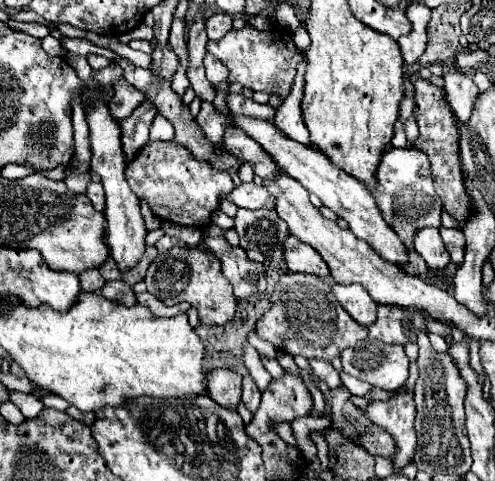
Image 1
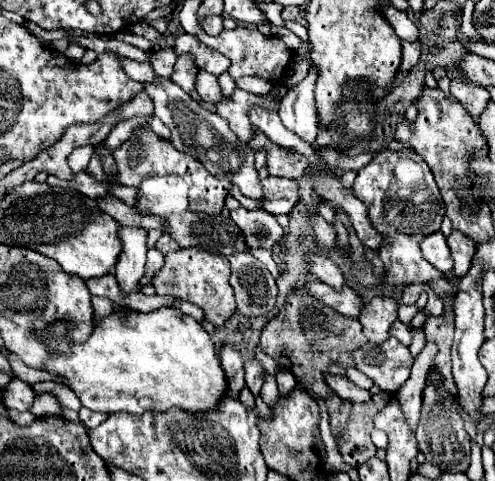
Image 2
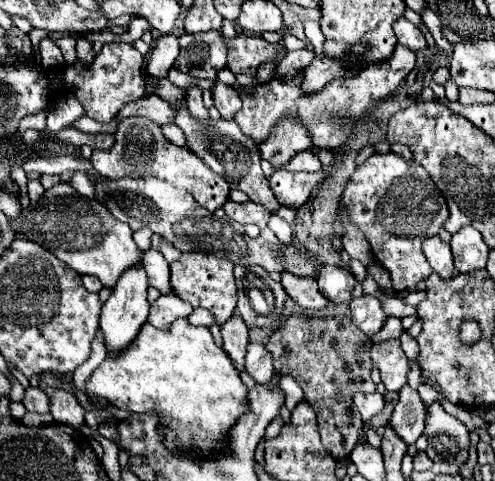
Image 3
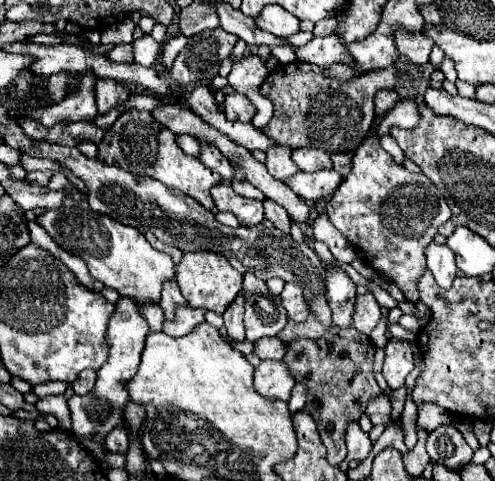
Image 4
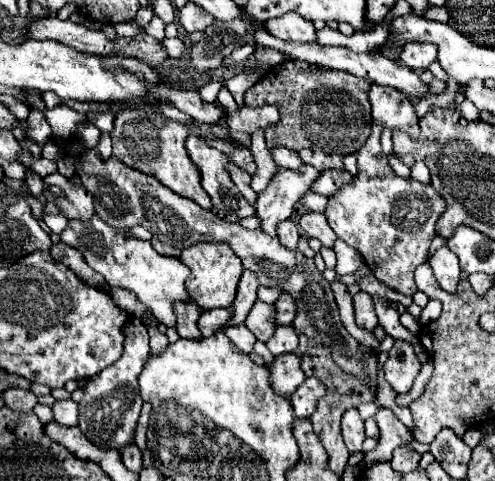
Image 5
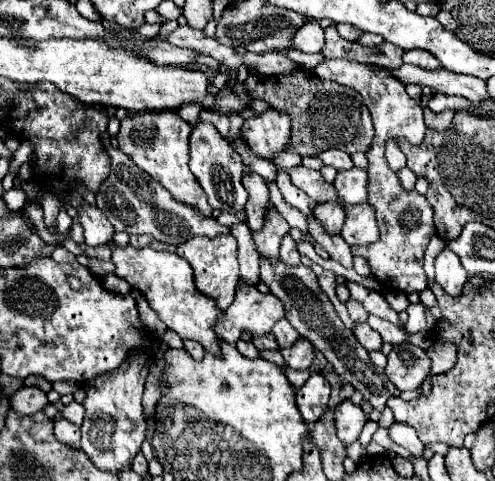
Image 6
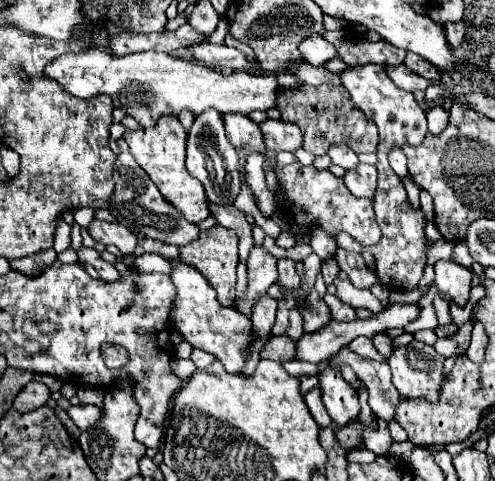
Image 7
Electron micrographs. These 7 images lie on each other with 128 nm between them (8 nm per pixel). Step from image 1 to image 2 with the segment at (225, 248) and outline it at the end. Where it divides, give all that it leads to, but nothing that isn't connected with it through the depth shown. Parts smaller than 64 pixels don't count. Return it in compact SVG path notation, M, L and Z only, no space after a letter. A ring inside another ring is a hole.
M236 252L228 256L228 260L232 268L230 286L238 310L244 316L268 314L274 308L278 294L274 276L250 252Z

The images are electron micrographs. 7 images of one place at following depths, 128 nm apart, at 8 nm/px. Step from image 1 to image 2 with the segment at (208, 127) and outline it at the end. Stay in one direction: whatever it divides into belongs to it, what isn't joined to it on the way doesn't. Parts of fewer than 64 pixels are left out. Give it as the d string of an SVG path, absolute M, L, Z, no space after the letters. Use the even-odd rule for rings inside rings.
M238 88L228 100L220 100L216 104L216 114L222 116L224 120L228 120L232 132L242 142L248 142L252 138L252 132L254 132L254 126L250 126L250 120L248 120L248 110L252 106L264 106L264 108L278 110L278 102L274 102L266 96L256 96L256 94L238 90Z

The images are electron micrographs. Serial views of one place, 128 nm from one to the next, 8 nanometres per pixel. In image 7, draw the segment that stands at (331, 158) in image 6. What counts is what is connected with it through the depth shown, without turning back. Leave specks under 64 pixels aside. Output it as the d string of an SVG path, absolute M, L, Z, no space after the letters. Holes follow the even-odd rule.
M336 146L336 148L330 148L328 156L332 158L332 164L338 164L342 166L344 170L352 170L358 166L358 156L348 148L348 146Z

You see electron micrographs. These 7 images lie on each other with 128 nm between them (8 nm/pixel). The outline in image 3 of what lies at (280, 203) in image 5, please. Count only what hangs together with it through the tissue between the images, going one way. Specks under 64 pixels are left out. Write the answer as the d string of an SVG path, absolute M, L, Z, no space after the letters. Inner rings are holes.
M294 114L284 116L278 128L274 128L270 136L258 146L260 156L268 160L274 170L280 170L296 152L308 148L312 148L312 138L308 136L308 130L300 126Z

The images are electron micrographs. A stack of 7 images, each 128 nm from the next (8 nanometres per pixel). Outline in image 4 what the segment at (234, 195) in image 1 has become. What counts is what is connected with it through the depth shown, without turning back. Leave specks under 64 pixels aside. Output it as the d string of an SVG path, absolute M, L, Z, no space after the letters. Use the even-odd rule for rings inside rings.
M320 170L320 172L296 172L296 176L290 176L288 180L282 180L304 200L318 202L322 198L332 196L332 192L342 182L342 176L336 170Z

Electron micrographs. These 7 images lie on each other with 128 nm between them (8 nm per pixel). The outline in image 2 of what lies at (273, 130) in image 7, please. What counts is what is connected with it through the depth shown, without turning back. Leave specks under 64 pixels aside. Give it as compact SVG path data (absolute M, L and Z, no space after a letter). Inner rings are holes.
M198 70L198 76L196 76L196 92L208 104L216 104L222 98L222 92L220 92L220 86L218 86L218 78L216 76L210 76L204 70Z

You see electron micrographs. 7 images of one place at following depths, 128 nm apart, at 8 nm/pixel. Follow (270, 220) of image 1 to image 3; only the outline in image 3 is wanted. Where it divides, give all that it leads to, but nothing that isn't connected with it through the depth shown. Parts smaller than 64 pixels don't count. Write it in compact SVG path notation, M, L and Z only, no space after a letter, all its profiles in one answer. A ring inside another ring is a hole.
M228 200L228 202L224 204L224 212L226 212L234 222L238 222L238 224L254 224L254 226L258 226L260 230L266 228L266 224L268 224L268 220L270 220L270 216L272 216L264 206L260 206L260 204L256 204L256 202L236 204L236 202Z

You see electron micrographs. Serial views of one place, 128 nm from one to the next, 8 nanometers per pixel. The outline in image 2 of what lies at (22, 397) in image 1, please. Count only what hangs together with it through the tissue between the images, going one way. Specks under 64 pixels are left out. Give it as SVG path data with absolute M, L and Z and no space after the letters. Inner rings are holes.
M40 394L36 396L30 412L34 416L60 416L60 402L52 394Z

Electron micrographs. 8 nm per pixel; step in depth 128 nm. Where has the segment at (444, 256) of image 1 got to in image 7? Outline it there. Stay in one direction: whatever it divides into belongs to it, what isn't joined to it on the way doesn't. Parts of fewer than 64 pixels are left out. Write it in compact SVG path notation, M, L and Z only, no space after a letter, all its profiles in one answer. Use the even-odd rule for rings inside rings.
M438 260L434 264L436 280L440 292L452 296L452 300L458 306L464 306L470 298L470 282L472 282L472 270L466 266L460 266L454 260Z

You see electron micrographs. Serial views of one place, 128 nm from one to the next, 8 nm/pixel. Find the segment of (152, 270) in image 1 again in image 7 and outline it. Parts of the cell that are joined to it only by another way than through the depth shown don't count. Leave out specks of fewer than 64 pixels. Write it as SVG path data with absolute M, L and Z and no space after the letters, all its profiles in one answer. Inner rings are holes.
M214 226L210 230L202 230L198 240L180 248L180 260L194 266L208 280L208 284L216 290L218 302L222 306L234 304L236 266L238 266L238 236L236 236L236 232L232 232L224 226Z

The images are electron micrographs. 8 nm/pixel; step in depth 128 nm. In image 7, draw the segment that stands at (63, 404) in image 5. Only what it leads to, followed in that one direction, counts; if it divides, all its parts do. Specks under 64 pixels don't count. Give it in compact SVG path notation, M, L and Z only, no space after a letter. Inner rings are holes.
M78 404L78 406L70 406L68 408L68 416L72 418L72 422L84 430L88 426L92 426L98 418L100 418L100 408L98 406L84 406L84 404Z

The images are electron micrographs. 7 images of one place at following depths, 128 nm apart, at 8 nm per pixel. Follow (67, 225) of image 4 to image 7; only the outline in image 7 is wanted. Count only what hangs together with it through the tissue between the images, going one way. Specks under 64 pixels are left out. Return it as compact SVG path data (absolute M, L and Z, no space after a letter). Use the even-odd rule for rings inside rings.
M180 258L170 260L170 266L170 278L176 286L176 300L172 306L172 328L178 330L184 336L184 340L194 348L200 348L216 356L228 372L242 372L248 356L248 346L252 344L248 316L244 316L236 308L222 306L216 300L214 288L210 288L208 280L204 280L204 276L196 268L184 264Z

